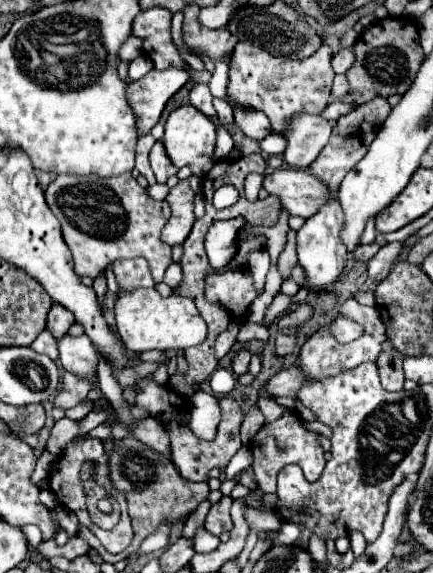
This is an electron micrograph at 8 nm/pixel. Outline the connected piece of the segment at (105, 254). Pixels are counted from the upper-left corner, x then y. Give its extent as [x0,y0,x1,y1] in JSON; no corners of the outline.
[46,173,172,283]

